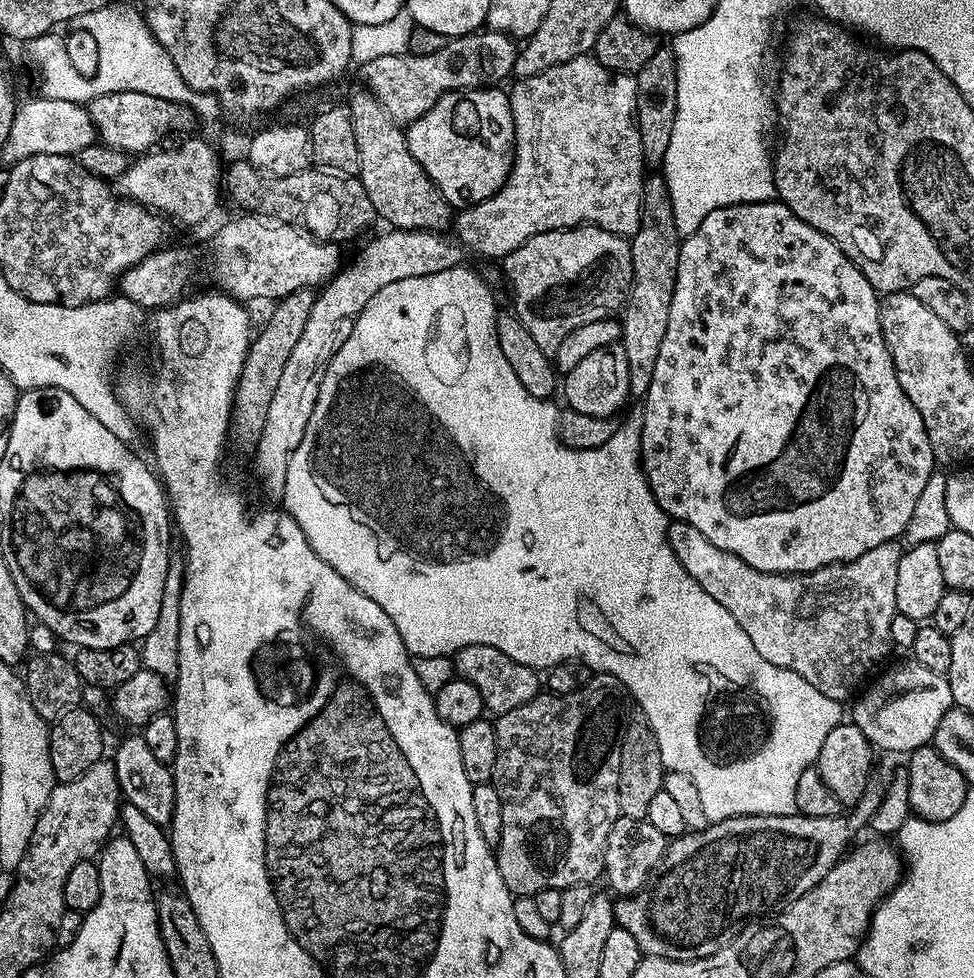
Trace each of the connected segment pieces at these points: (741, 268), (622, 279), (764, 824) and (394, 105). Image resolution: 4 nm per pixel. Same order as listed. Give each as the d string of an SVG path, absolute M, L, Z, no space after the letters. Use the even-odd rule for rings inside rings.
M771 199L761 204L735 204L718 210L710 210L710 214L706 214L706 218L702 218L702 226L698 226L698 230L694 230L694 234L683 237L680 245L674 302L670 302L670 323L666 326L666 338L662 338L662 347L658 349L658 362L654 366L654 379L650 381L650 390L642 397L644 421L640 439L640 459L644 476L648 480L650 490L660 509L672 520L682 520L685 524L694 526L694 530L698 530L698 534L704 535L705 538L710 538L710 542L714 542L714 546L718 546L718 550L726 550L730 554L742 558L742 562L746 562L746 566L770 574L813 572L822 566L845 564L854 558L862 558L862 554L866 554L866 550L874 550L874 546L899 541L906 530L906 522L910 522L910 513L914 511L914 505L918 503L922 489L926 487L926 482L930 482L934 471L934 457L928 431L922 422L922 414L918 414L918 410L914 410L914 402L910 402L910 398L906 398L906 394L898 382L896 367L890 358L886 338L882 334L880 301L881 297L876 288L870 286L870 282L862 274L862 270L858 270L854 261L833 240L826 238L826 234L822 234L818 230L814 230L814 226L802 222L802 218L793 214L785 204Z
M580 224L576 228L559 228L558 230L550 230L549 232L535 232L534 235L530 237L526 242L522 242L522 246L518 246L510 255L503 257L502 264L504 264L504 272L502 268L502 276L508 279L508 288L512 291L512 306L510 306L511 311L515 313L515 316L521 320L522 325L526 326L527 330L530 332L531 337L538 342L539 349L543 351L548 357L555 357L556 351L558 350L558 345L562 343L562 338L566 338L566 334L570 334L570 330L578 330L578 326L586 326L586 322L598 322L599 320L607 320L609 318L615 317L617 313L623 309L627 299L628 291L632 289L632 246L631 243L625 237L614 234L610 230L602 230L598 226L593 224Z
M877 767L873 771L872 778L869 780L862 798L839 816L814 818L813 816L801 816L799 814L747 814L718 820L709 823L706 828L689 830L684 835L675 837L669 843L667 852L664 853L662 861L663 871L647 885L646 890L637 892L635 896L626 896L615 901L615 923L621 928L630 930L630 934L634 934L634 939L638 942L641 953L644 956L657 956L658 958L670 958L671 960L697 960L698 958L712 956L718 949L728 945L743 930L745 924L760 917L767 918L784 908L789 908L798 898L802 898L802 894L810 891L818 882L822 882L822 878L826 878L829 870L838 861L843 860L849 849L853 847L854 841L852 839L863 828L867 829L871 825L874 810L878 810L878 802L882 802L882 798L886 798L889 779L889 769Z
M477 30L465 36L451 37L448 44L434 54L386 54L386 58L366 62L359 71L364 79L363 87L384 106L386 114L390 114L395 124L407 126L422 118L422 114L447 92L487 88L499 85L499 80L509 79L517 51L518 44L513 37L491 30Z

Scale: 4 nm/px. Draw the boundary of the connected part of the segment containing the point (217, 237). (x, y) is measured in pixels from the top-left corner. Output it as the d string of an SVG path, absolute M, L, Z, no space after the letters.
M240 214L237 220L222 225L213 234L208 260L212 263L212 280L216 283L213 285L219 291L241 302L249 302L248 300L275 302L303 288L315 289L317 286L327 284L342 267L340 248L339 243L318 241L309 232L303 232L301 228L282 222L278 218Z

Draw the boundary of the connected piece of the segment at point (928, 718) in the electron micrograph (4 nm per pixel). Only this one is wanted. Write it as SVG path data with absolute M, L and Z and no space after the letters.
M915 662L907 663L889 672L881 671L855 697L856 705L850 716L851 723L856 724L877 749L885 748L888 752L903 754L931 745L938 722L942 722L944 715L954 707L947 676L934 674L934 670L926 670L926 666Z

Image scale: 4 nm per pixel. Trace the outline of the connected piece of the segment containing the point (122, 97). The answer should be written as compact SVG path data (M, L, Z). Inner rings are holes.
M100 92L87 105L92 124L96 128L99 143L114 147L127 154L144 154L155 149L156 144L167 132L188 132L198 123L198 117L193 109L185 104L175 104L166 98L154 98L154 94L138 94L137 92Z

